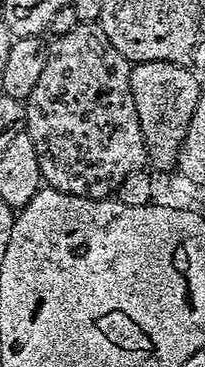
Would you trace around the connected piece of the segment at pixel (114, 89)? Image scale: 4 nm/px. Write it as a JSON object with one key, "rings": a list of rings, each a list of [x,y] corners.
{"rings":[[[79,24],[72,28],[70,32],[55,37],[47,45],[44,68],[40,72],[40,81],[36,84],[36,88],[32,88],[32,92],[24,100],[26,108],[26,128],[24,132],[30,137],[32,144],[36,144],[36,160],[40,163],[43,183],[49,189],[59,190],[65,194],[80,196],[81,198],[108,198],[120,188],[120,184],[123,184],[124,180],[132,172],[141,170],[147,165],[146,138],[140,132],[140,120],[136,116],[136,104],[132,100],[131,65],[123,54],[118,54],[116,48],[112,48],[108,36],[104,36],[102,29],[94,24]]]}

